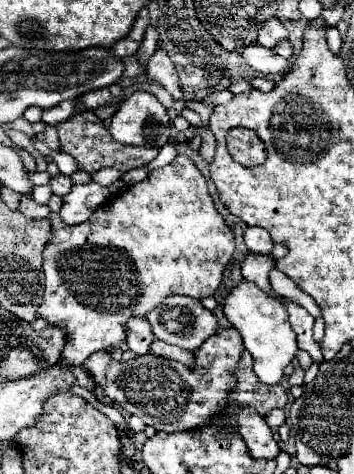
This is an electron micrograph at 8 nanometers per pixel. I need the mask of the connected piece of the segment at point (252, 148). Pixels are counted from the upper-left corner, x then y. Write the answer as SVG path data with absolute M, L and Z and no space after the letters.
M231 128L227 134L227 148L235 162L241 166L257 166L265 162L265 146L253 130L247 128Z

